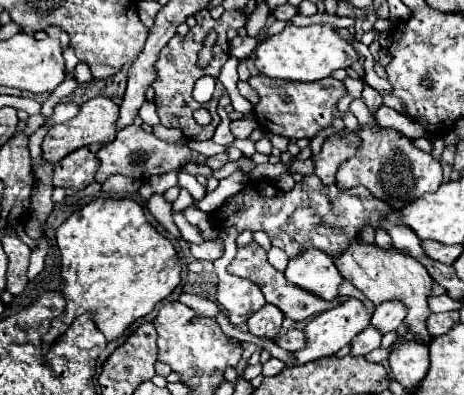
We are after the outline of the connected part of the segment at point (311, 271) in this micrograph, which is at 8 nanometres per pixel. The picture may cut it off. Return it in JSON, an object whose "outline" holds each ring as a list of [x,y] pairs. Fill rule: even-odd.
{"outline":[[[307,251],[289,261],[285,279],[323,301],[333,301],[337,297],[341,273],[327,253]]]}

